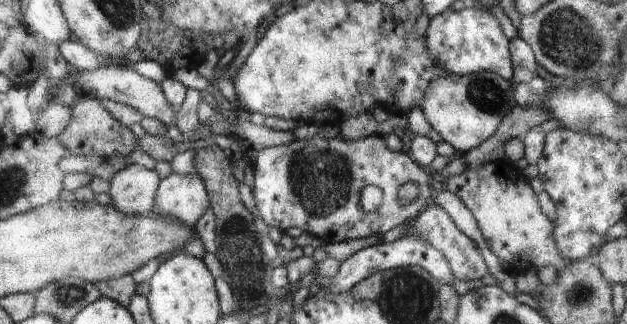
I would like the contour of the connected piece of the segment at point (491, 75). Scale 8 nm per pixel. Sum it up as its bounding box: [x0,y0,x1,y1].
[420,71,517,156]

